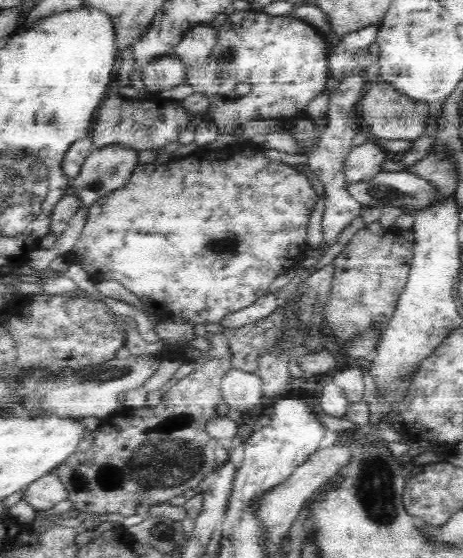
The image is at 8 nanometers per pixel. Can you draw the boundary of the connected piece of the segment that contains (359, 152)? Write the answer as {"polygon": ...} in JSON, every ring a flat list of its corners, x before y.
{"polygon":[[369,139,366,143,353,146,348,152,344,167,345,181,370,179,384,170,384,165,388,161,390,161,388,150,376,139]]}

